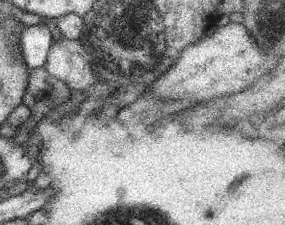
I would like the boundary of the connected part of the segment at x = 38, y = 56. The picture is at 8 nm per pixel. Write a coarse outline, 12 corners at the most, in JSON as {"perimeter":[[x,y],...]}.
{"perimeter":[[43,23],[23,27],[19,47],[28,70],[40,68],[53,39]]}

